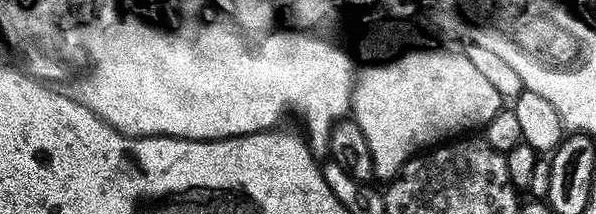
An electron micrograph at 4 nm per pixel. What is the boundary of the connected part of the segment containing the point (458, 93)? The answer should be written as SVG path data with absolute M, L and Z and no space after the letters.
M422 48L419 52L406 52L387 64L378 64L361 73L354 87L352 118L368 138L368 150L374 159L374 174L380 181L395 180L403 166L423 150L441 145L463 134L474 134L485 129L496 114L504 110L504 99L492 86L483 65L458 48Z

